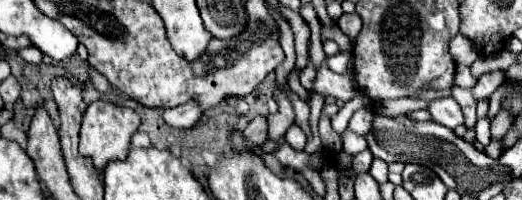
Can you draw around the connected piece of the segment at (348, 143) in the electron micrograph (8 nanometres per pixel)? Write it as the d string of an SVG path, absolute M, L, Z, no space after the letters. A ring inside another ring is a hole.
M349 128L341 134L341 142L343 142L343 152L347 152L347 154L351 154L351 156L367 148L365 138L359 136L359 134L355 134L355 132L349 130Z

